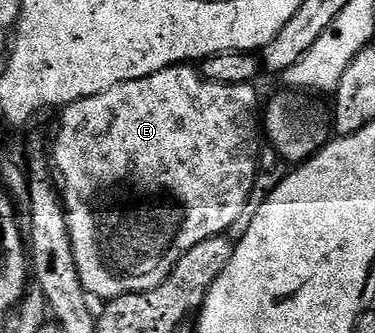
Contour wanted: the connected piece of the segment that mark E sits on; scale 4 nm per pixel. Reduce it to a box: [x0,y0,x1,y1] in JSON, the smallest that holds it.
[50,64,262,300]

